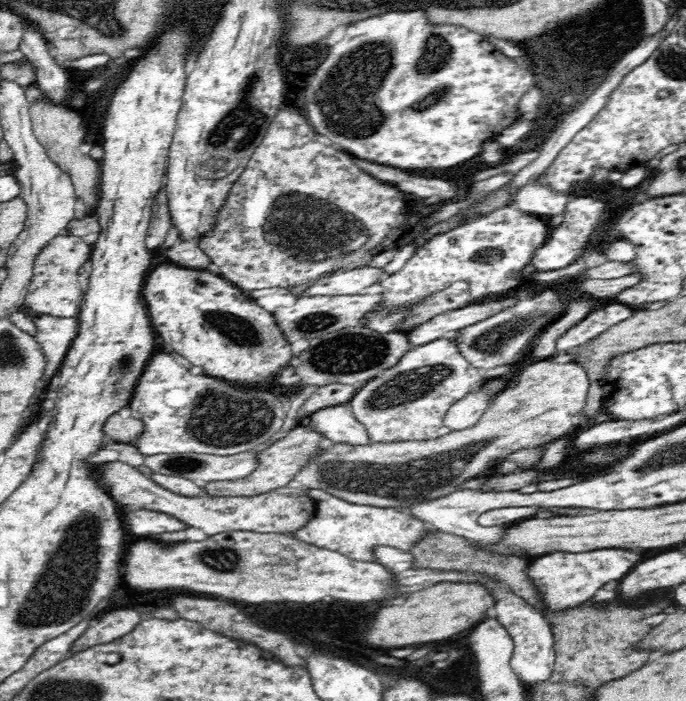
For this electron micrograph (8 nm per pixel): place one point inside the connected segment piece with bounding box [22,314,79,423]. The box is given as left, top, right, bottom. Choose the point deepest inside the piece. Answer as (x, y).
(55, 335)

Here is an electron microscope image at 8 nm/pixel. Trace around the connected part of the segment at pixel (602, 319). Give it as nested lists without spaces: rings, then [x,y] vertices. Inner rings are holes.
[[[610,306],[596,309],[582,323],[576,324],[556,340],[558,353],[568,352],[574,346],[587,343],[610,328]]]

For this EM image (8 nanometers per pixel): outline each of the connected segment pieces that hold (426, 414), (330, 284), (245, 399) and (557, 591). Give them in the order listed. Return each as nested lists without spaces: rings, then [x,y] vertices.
[[[439,338],[414,347],[398,364],[368,380],[352,396],[349,405],[374,443],[432,440],[451,431],[443,424],[448,409],[457,400],[483,386],[485,380],[462,356],[454,339]]]
[[[370,265],[354,268],[354,270],[338,271],[316,281],[302,296],[381,294],[381,283],[387,276],[388,274],[384,273],[382,268]]]
[[[162,345],[146,364],[127,406],[131,416],[144,424],[145,430],[135,444],[145,456],[172,453],[232,456],[268,441],[282,428],[286,418],[280,400],[270,390],[250,389],[203,372],[192,375]]]
[[[599,548],[579,553],[553,552],[531,559],[528,578],[540,591],[540,599],[548,611],[566,611],[567,608],[574,608],[590,600],[610,580],[624,578],[640,562],[640,556],[642,554],[636,550],[623,548]]]

